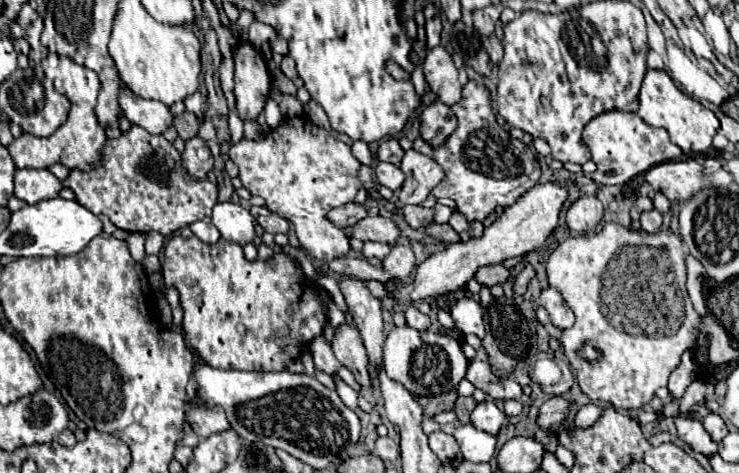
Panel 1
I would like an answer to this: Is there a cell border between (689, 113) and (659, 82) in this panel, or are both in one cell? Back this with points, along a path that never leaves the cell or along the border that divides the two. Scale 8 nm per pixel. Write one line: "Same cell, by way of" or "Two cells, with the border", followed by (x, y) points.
Same cell, by way of (676, 95)

